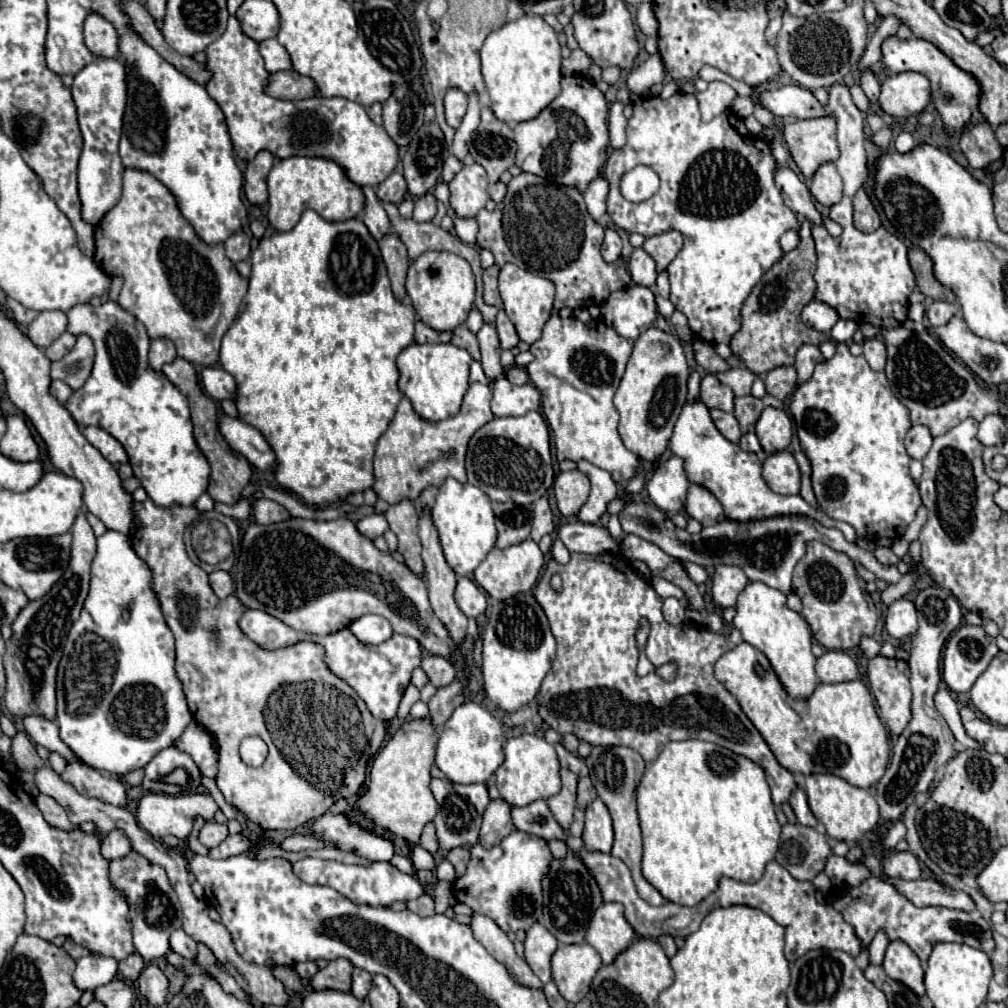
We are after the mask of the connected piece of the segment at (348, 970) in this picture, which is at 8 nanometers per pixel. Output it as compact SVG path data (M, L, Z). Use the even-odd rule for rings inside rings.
M335 959L325 969L319 969L319 973L311 979L311 985L315 991L335 989L335 991L349 993L351 973L353 973L353 965L347 959Z

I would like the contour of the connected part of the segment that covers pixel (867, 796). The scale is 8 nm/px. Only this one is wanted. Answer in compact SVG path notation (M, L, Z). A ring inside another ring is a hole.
M809 775L805 779L805 791L809 797L809 807L817 821L827 829L827 835L837 841L857 841L865 833L873 831L879 825L879 805L867 789L849 785L837 775Z

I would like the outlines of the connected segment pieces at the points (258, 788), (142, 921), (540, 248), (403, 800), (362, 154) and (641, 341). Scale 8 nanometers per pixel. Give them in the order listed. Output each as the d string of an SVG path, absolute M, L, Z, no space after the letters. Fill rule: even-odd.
M147 499L133 503L131 513L137 527L129 539L135 553L151 569L153 591L167 627L175 635L175 671L183 683L189 709L195 721L215 735L219 745L219 771L215 781L225 801L263 829L287 831L325 813L337 799L355 797L367 777L369 759L375 757L387 737L389 721L373 717L363 699L327 667L325 647L319 643L299 641L279 649L263 649L241 631L239 619L245 613L241 601L235 595L219 599L209 587L207 573L195 565L185 551L185 527L199 519L195 507L163 509ZM257 735L267 743L269 755L261 767L249 767L239 759L239 743L243 737Z
M131 851L125 859L117 859L109 863L109 879L111 885L127 899L129 913L127 919L131 923L133 933L133 945L135 951L145 959L145 963L151 963L153 959L161 959L167 955L169 947L169 935L181 927L181 905L177 901L177 895L161 867L153 867L151 863L145 863L141 855Z
M521 173L507 185L507 197L493 213L481 209L475 217L479 223L477 245L487 247L495 255L495 265L483 273L485 303L501 307L497 275L505 263L515 263L553 279L557 287L555 309L577 309L601 305L613 291L631 285L631 275L625 263L605 263L601 257L603 227L589 219L583 195L571 187L559 187L537 175Z
M431 717L425 719L409 719L405 721L381 747L371 767L371 785L369 791L359 799L359 809L377 825L393 831L395 835L407 839L415 845L411 855L415 869L435 869L435 859L431 853L419 847L419 835L423 827L433 821L437 813L437 801L431 793L431 767L435 763L435 747L437 747L437 731L433 727Z
M229 17L227 29L207 49L205 67L211 71L207 93L217 101L227 119L227 129L235 153L251 161L259 151L271 151L275 157L289 155L321 155L337 159L345 167L349 179L357 185L379 185L387 179L397 161L399 147L381 125L375 125L365 107L343 97L311 97L303 101L281 101L265 93L269 73L259 53L259 43L249 39L235 17Z
M651 327L635 339L633 353L615 393L615 409L621 415L619 435L623 445L643 461L651 463L665 453L675 421L687 401L687 379L689 365L685 361L681 339L675 333L665 333L657 327ZM663 339L673 339L673 347Z

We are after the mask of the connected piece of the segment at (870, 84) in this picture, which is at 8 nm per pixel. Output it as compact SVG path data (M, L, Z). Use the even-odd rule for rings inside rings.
M865 71L865 73L861 73L861 89L863 89L863 93L867 95L867 99L869 99L869 109L875 113L875 115L879 115L881 119L887 119L887 115L881 111L881 107L879 107L879 83L877 83L877 79L875 79L875 75L871 73L871 71Z

